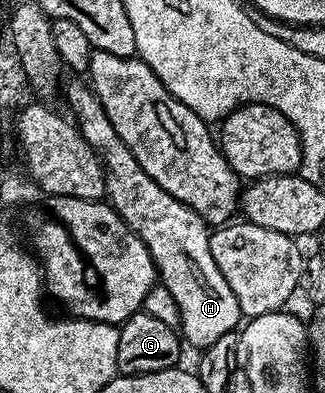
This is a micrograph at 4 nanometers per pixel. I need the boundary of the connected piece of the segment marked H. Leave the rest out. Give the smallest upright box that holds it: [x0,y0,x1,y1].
[68,83,242,350]

